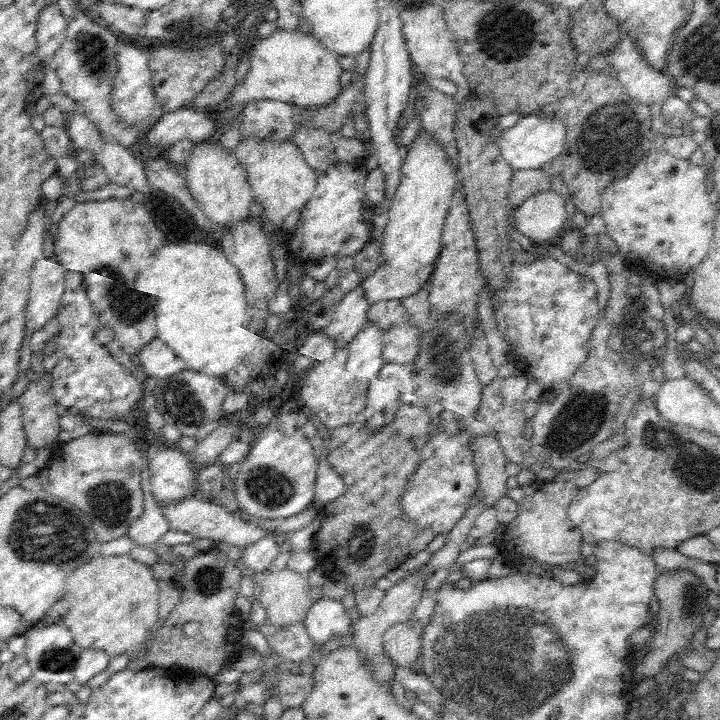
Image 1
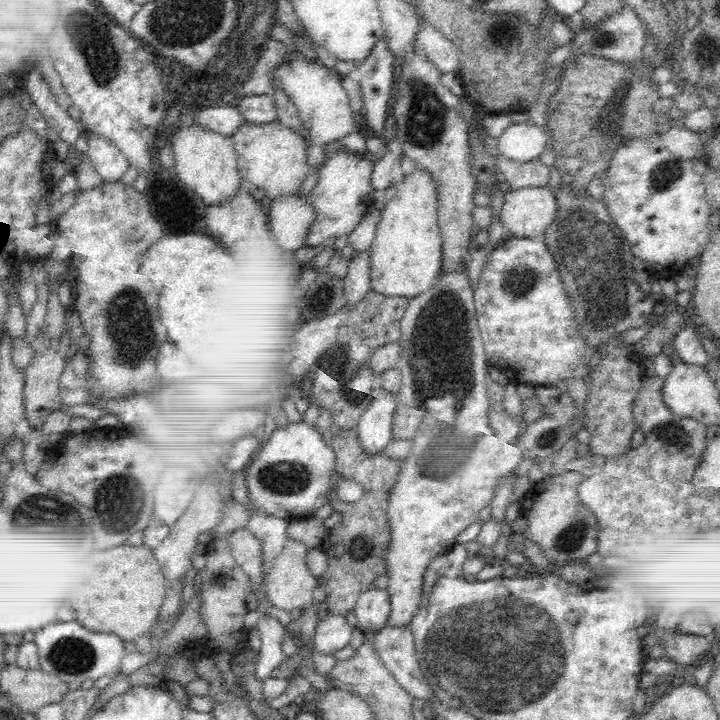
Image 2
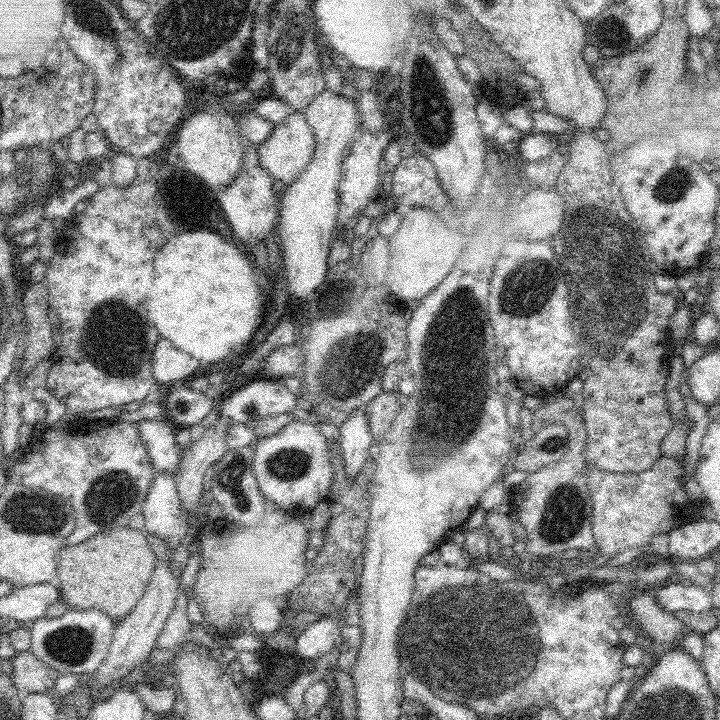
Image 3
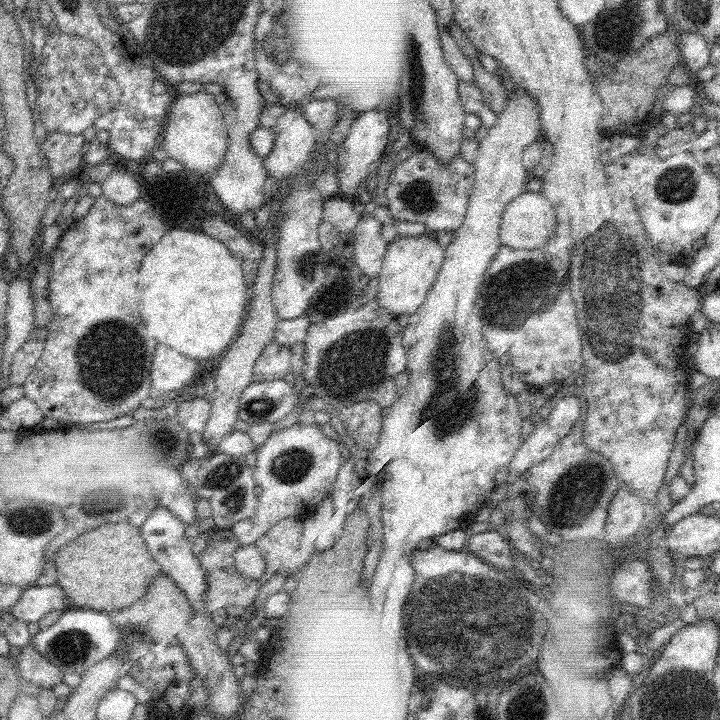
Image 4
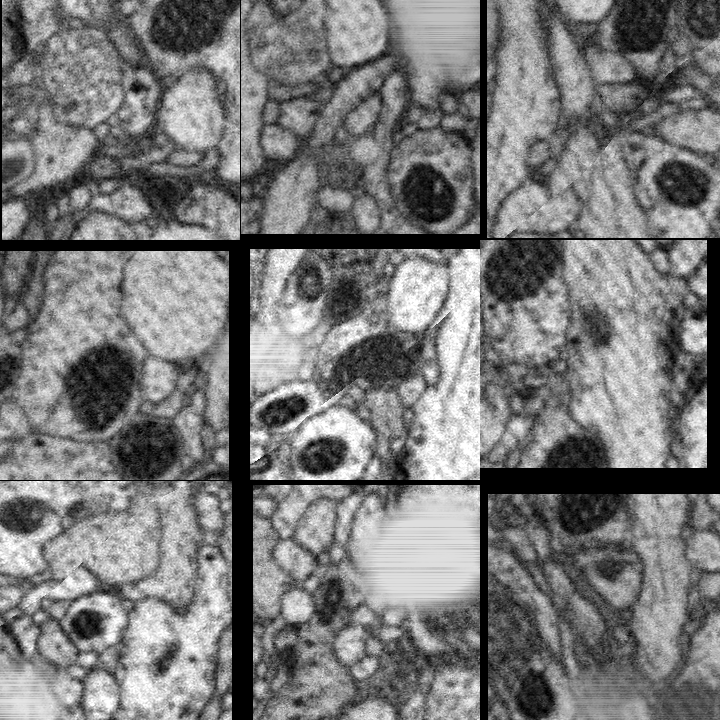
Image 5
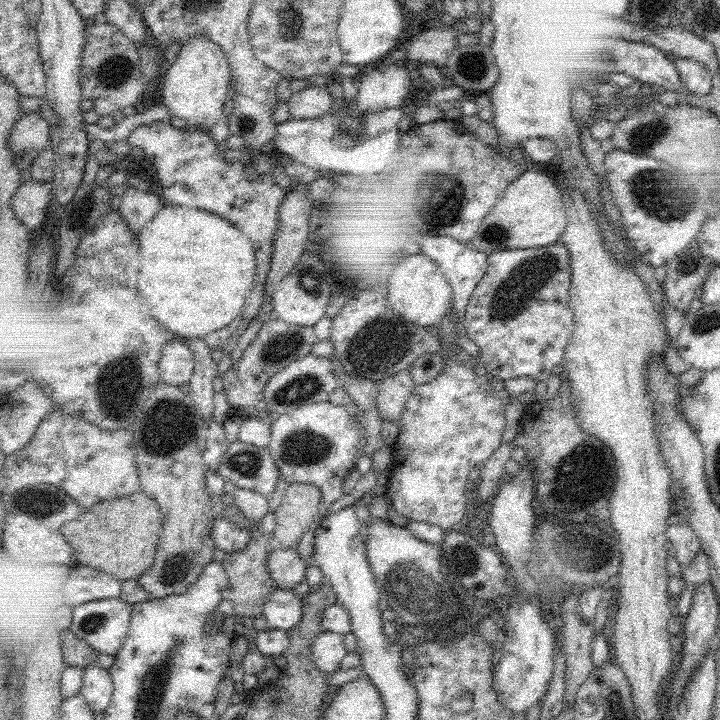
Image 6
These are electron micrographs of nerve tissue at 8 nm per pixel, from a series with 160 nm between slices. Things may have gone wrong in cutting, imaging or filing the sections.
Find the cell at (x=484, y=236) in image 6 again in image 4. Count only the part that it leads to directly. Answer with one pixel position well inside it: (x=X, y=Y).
(x=530, y=220)

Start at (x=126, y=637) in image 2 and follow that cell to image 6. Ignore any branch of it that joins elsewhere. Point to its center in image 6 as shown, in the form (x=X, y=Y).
(x=121, y=537)

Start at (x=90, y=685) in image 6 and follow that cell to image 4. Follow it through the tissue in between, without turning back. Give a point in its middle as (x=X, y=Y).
(x=116, y=711)

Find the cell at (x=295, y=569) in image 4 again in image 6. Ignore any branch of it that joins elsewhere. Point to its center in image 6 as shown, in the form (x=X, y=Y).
(x=300, y=505)

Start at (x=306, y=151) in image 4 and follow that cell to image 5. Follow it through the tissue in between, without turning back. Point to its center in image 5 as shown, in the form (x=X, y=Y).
(x=300, y=115)

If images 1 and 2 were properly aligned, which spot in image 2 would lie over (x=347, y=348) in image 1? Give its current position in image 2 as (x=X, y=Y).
(x=345, y=347)

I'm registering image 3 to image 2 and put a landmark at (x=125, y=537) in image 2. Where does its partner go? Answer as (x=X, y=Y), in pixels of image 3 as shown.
(x=111, y=532)

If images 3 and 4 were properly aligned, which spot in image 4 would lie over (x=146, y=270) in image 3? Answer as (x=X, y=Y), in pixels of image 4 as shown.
(x=138, y=277)

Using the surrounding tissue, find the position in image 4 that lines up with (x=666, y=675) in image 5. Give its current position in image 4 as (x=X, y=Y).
(x=657, y=662)

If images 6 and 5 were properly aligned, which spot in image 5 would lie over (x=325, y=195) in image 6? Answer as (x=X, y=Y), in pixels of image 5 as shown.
(x=317, y=196)

